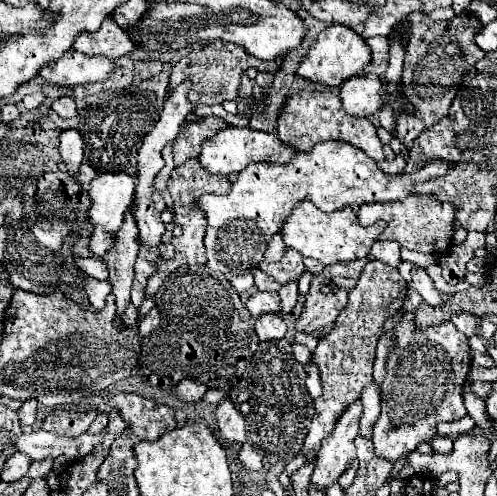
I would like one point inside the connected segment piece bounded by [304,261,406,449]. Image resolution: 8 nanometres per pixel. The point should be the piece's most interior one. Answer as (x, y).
(345, 358)

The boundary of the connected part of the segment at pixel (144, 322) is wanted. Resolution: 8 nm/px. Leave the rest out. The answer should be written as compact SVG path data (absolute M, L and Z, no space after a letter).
M152 307L150 309L150 313L148 315L144 315L142 319L140 319L140 323L138 323L138 329L140 329L140 335L148 335L148 333L152 333L154 329L158 329L158 325L160 325L160 311L156 309L156 307Z

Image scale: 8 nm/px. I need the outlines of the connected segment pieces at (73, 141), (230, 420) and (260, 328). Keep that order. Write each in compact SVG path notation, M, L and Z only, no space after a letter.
M62 131L60 135L60 155L68 167L68 173L76 179L76 171L84 159L84 141L78 131Z
M226 399L218 405L216 421L218 421L218 431L226 441L240 443L246 439L244 417L240 415L240 411L234 407L234 403L230 399Z
M264 313L256 319L254 329L258 333L260 341L268 341L268 339L282 339L286 333L286 323L280 315L274 313Z

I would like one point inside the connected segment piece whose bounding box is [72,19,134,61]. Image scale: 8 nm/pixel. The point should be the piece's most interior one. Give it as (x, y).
(111, 41)

